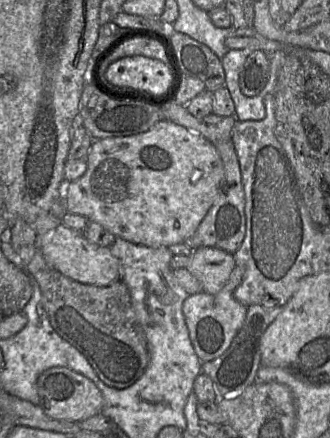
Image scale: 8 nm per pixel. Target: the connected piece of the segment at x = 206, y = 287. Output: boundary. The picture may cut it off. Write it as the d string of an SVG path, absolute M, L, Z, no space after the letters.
M219 248L193 250L186 268L202 284L204 292L215 295L228 282L236 267L234 255Z

